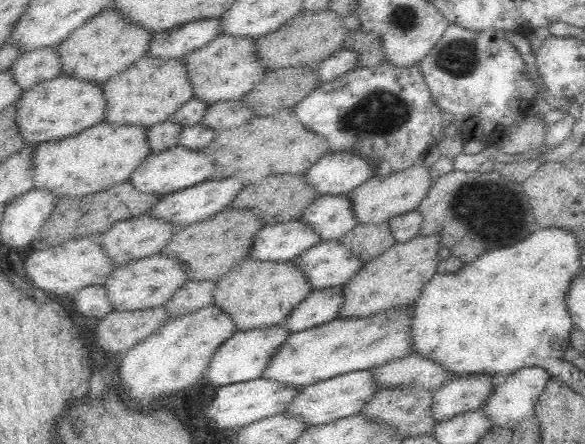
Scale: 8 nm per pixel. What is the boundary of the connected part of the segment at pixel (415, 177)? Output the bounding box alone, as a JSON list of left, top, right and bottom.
[347,164,434,225]

